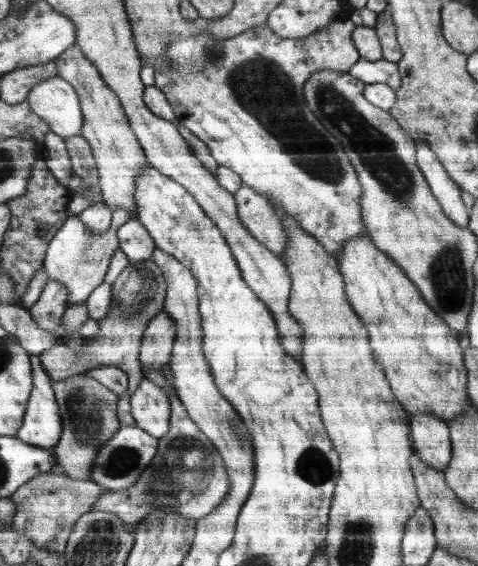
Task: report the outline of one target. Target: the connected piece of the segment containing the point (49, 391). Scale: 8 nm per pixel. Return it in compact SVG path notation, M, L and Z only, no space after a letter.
M33 354L33 369L37 369L37 389L32 389L33 401L29 401L29 413L25 413L16 436L34 446L53 448L59 443L64 429L60 406L53 392L54 381L45 372L37 354Z

